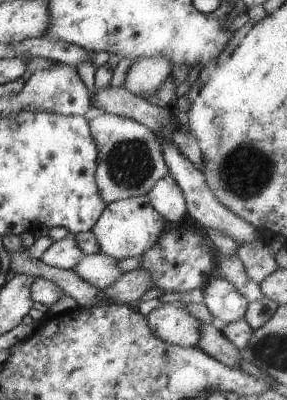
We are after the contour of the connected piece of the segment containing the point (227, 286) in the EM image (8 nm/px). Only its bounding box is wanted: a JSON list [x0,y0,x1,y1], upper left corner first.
[202,275,248,330]

